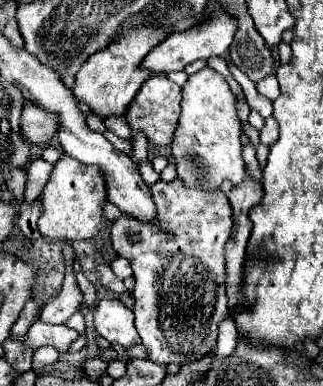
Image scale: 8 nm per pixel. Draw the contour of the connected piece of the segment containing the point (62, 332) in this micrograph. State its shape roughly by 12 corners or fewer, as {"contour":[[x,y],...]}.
{"contour":[[37,320],[19,340],[31,348],[55,346],[65,354],[79,338],[75,328]]}

